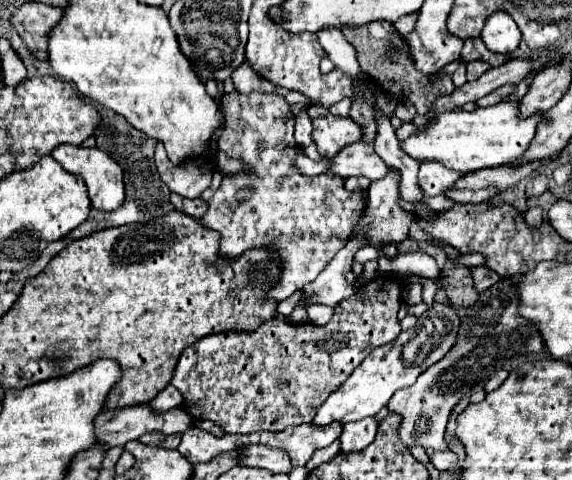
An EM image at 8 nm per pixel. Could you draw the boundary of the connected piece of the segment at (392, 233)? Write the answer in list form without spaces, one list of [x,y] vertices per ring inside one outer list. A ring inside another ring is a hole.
[[[399,171],[389,173],[389,177],[383,177],[381,181],[373,181],[369,187],[369,203],[367,203],[367,211],[361,217],[361,221],[351,229],[351,235],[359,235],[365,233],[365,239],[371,247],[383,247],[383,245],[399,245],[403,239],[409,237],[409,225],[413,223],[413,215],[405,213],[399,205],[397,205],[397,197],[399,197]]]

